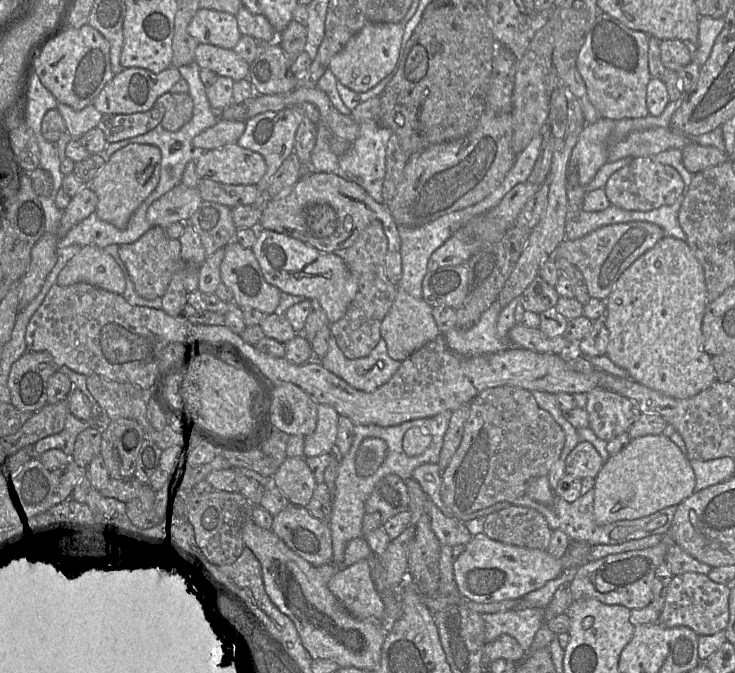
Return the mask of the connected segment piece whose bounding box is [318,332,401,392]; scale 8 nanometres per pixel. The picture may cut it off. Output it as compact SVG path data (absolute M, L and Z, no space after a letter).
M331 332L328 338L327 354L318 361L351 387L366 392L374 391L377 387L369 384L372 382L372 376L367 378L363 375L365 371L377 364L378 361L382 361L383 364L380 368L387 367L380 374L384 374L386 379L390 379L401 365L400 361L394 360L388 355L387 344L383 338L380 338L375 348L367 356L348 359L339 348Z

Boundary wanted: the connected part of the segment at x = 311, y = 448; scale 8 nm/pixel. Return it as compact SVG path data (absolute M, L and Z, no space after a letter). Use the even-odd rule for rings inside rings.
M326 404L317 406L317 424L313 433L304 438L304 457L333 452L338 431L336 410Z

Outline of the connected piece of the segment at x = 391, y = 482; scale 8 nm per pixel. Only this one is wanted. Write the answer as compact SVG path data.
M396 474L383 477L365 501L366 513L379 512L382 521L409 510L406 481Z

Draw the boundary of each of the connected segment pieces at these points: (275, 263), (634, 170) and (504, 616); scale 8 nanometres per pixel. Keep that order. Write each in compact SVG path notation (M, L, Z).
M257 229L257 238L251 248L264 279L280 292L317 300L327 315L329 324L341 319L358 290L356 278L345 261L334 252L322 252L298 239L271 230Z
M645 156L632 158L629 164L615 171L607 180L604 189L612 205L625 210L650 211L674 204L685 192L685 185L675 168Z
M533 607L482 614L485 622L486 644L507 634L515 638L527 652L537 630L544 622L544 611L543 608Z

